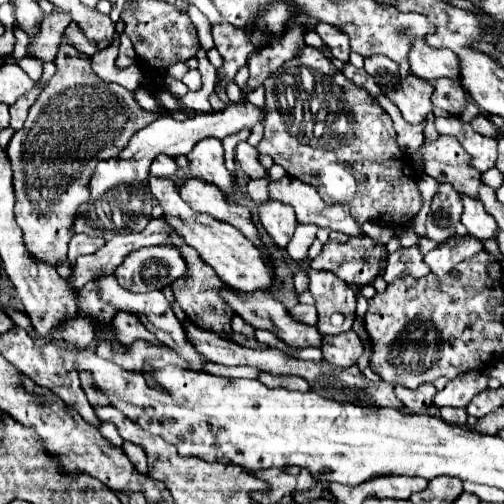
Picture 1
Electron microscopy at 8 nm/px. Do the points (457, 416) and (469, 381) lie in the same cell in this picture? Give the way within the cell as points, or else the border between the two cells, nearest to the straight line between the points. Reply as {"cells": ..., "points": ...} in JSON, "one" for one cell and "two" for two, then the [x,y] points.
{"cells":"two","points":[[437,411],[439,409],[442,409],[443,407],[467,409]]}

